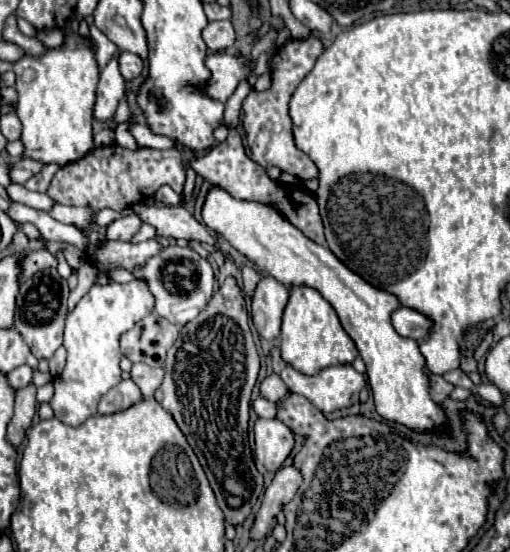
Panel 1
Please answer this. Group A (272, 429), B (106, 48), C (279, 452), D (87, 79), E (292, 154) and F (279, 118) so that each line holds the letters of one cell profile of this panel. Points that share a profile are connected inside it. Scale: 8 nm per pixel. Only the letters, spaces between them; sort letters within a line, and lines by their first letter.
A C
B
D
E F

